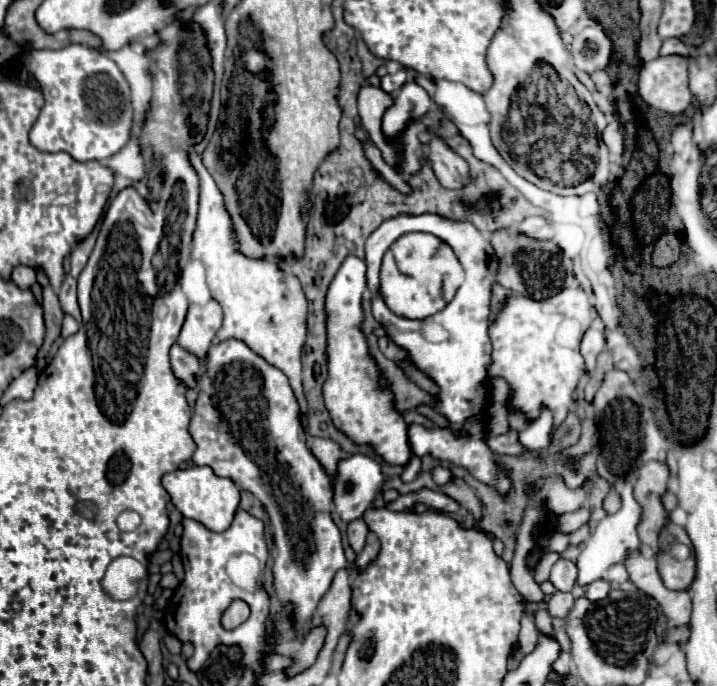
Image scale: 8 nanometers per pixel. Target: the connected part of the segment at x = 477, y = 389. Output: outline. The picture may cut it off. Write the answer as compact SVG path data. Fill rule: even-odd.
M398 215L392 219L386 219L366 241L366 279L368 289L372 293L372 315L378 323L386 329L388 337L406 353L406 359L412 361L426 377L430 377L438 385L438 395L434 395L434 409L440 413L450 425L448 427L424 427L424 425L410 425L408 427L408 443L416 457L430 455L438 461L454 463L462 469L466 469L474 479L478 479L484 485L494 487L500 495L508 495L512 487L510 473L500 467L500 463L494 459L494 451L482 441L486 435L486 405L490 397L490 387L484 387L488 379L488 367L492 363L492 343L488 337L490 327L490 297L492 297L492 283L496 281L498 271L498 259L496 253L484 233L480 233L472 223L464 221L452 221L444 219L442 215ZM408 231L430 231L432 235L444 239L448 243L458 261L462 263L466 277L464 283L458 287L454 299L438 311L432 321L442 325L446 331L446 339L440 343L430 343L424 337L420 337L422 321L412 321L394 315L382 295L378 295L378 273L382 255L386 249L404 233Z

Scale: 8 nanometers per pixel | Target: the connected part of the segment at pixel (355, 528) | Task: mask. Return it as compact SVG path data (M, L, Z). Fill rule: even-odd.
M362 519L352 521L352 523L348 525L348 541L350 541L350 547L354 549L354 553L360 553L360 551L362 551L364 543L366 543L368 531L370 531L370 529L368 529L368 525L366 525Z

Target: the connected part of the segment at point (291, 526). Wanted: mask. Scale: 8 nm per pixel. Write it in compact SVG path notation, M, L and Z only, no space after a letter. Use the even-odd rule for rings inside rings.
M238 339L210 347L206 371L198 377L198 385L200 393L190 423L197 447L192 461L212 467L220 477L230 477L268 507L278 529L274 531L278 555L272 565L276 597L282 609L294 615L296 627L302 629L312 619L334 573L356 567L346 561L338 527L330 517L330 477L300 439L298 401L286 375Z

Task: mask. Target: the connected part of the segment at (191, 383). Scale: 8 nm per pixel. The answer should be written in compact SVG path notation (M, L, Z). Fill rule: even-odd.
M174 345L170 349L170 363L172 363L174 375L178 379L182 379L190 389L194 389L196 387L196 377L202 373L200 361L192 353L182 349L180 345Z

